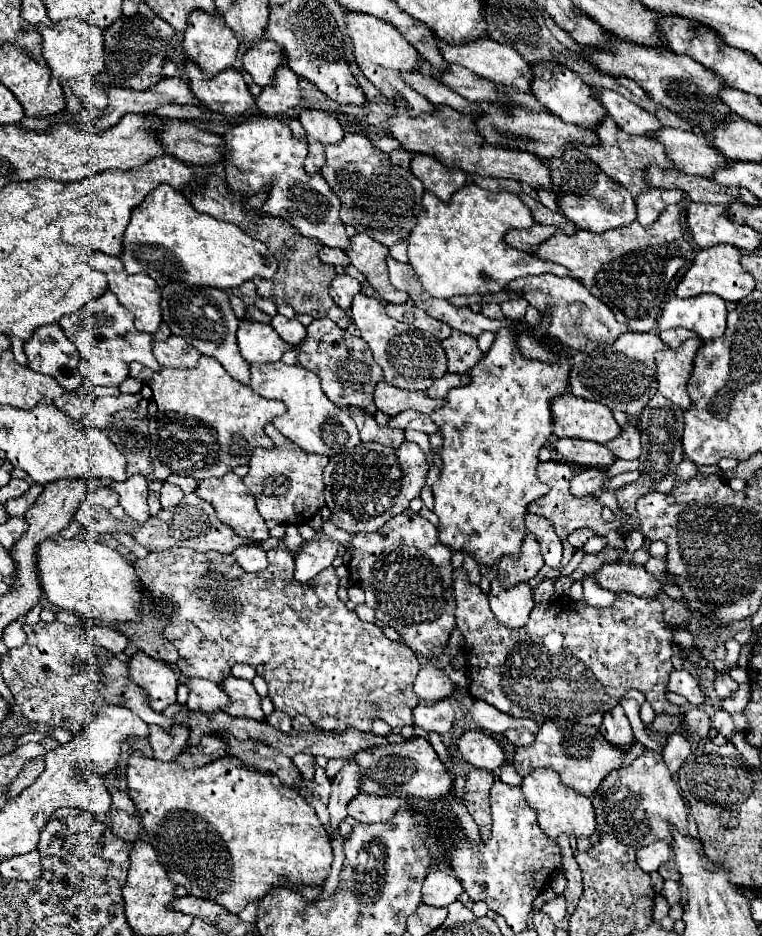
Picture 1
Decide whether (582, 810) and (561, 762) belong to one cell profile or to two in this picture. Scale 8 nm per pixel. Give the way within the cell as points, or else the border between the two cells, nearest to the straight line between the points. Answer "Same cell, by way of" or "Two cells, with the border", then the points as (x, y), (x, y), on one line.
Two cells, with the border (523, 776), (529, 775), (535, 769), (553, 769), (553, 771), (556, 771), (561, 776), (561, 781), (566, 786), (573, 787), (575, 791), (591, 798)

